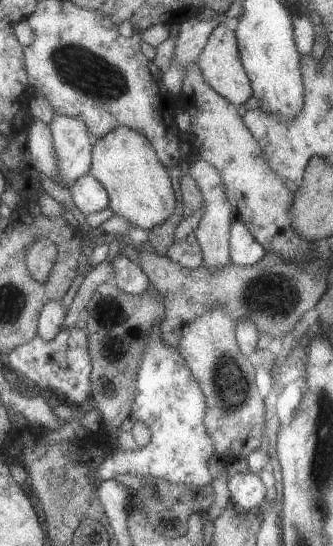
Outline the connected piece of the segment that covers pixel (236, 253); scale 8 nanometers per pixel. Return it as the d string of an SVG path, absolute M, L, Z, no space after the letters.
M233 220L229 232L229 255L232 263L245 267L256 264L262 256L262 245L240 221Z

